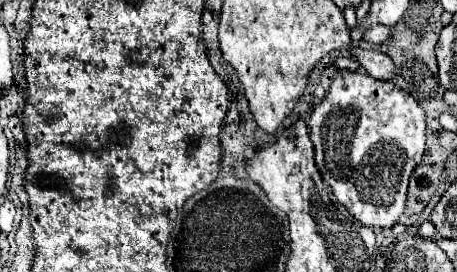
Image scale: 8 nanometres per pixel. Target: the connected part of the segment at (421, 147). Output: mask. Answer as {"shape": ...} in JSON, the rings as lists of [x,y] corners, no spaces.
{"shape":[[[337,70],[325,98],[311,112],[307,124],[311,130],[309,138],[315,148],[315,164],[323,180],[331,186],[337,202],[345,206],[347,212],[363,226],[393,228],[399,222],[399,216],[405,210],[409,176],[425,154],[425,120],[425,110],[409,92],[401,90],[393,82],[377,80],[365,72],[351,70]]]}

